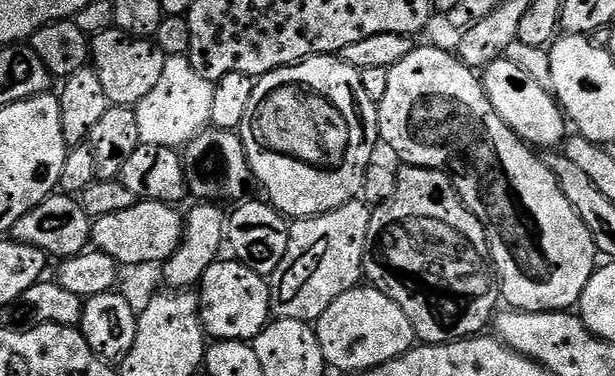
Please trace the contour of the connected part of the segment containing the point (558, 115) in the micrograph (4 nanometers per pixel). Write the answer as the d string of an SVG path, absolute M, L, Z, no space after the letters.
M502 58L483 69L483 83L487 98L491 98L491 106L495 106L495 114L499 114L499 118L503 118L509 129L526 144L539 150L553 150L566 139L567 117L561 105L550 89L539 86L526 71Z

